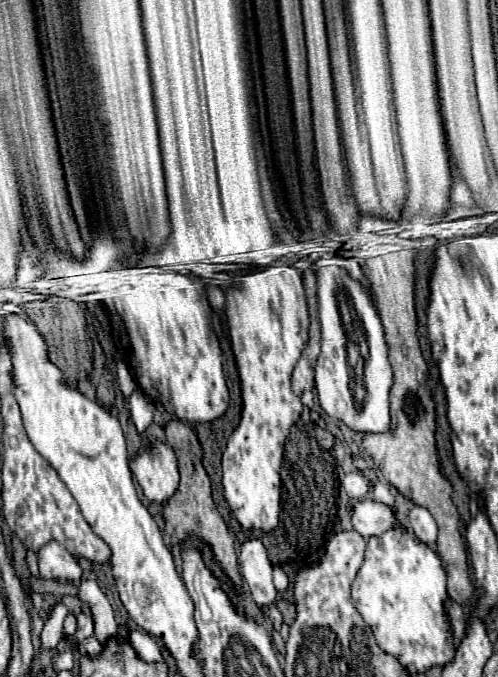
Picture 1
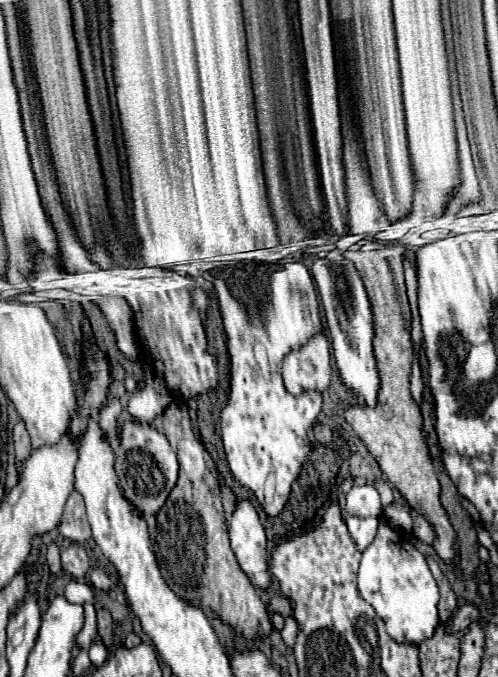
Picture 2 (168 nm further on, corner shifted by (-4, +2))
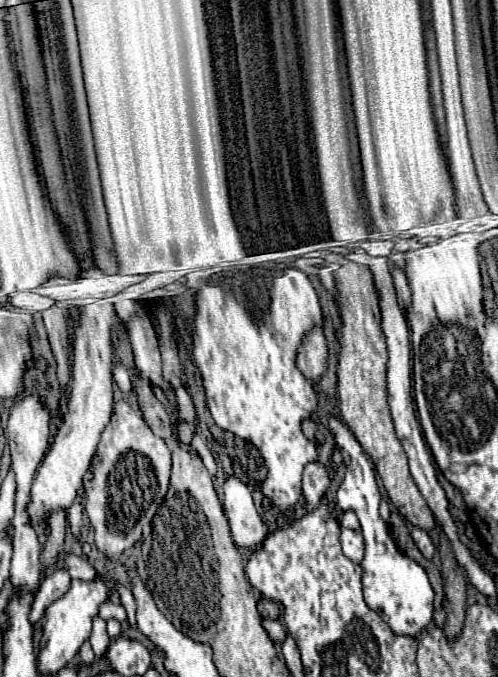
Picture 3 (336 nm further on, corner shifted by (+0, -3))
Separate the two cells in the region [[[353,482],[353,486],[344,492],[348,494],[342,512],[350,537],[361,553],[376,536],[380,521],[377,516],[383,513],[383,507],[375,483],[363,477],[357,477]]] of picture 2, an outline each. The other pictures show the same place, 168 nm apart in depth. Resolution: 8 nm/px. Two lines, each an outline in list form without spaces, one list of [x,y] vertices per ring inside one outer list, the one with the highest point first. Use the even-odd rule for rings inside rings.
[[[367,478],[353,479],[353,486],[346,490],[346,506],[343,502],[344,516],[371,517],[383,513],[380,495],[376,491],[375,483]]]
[[[344,516],[345,523],[350,533],[350,537],[358,551],[364,552],[370,544],[378,530],[379,519],[375,516],[371,517],[356,517]]]

